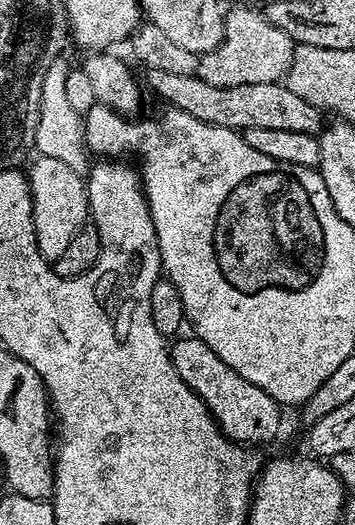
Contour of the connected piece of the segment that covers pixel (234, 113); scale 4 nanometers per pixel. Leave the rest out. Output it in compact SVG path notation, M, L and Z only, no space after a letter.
M151 71L147 74L152 89L171 108L181 109L194 119L202 119L211 125L243 131L254 127L271 127L274 131L302 131L315 134L321 128L317 110L306 99L294 95L287 84L256 83L234 89L217 89L201 80L198 75L174 75L170 71Z

